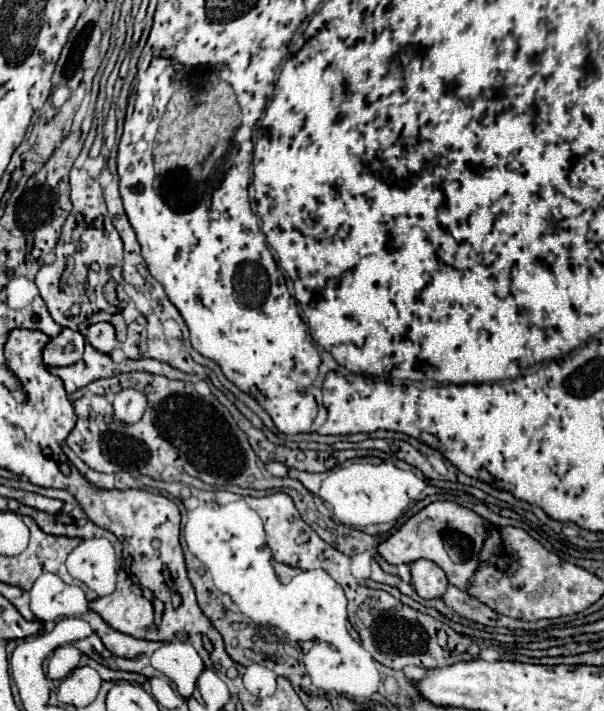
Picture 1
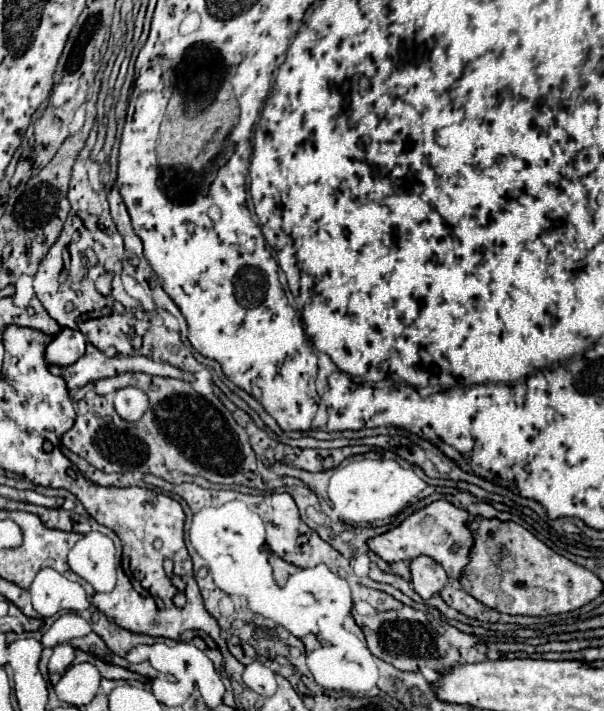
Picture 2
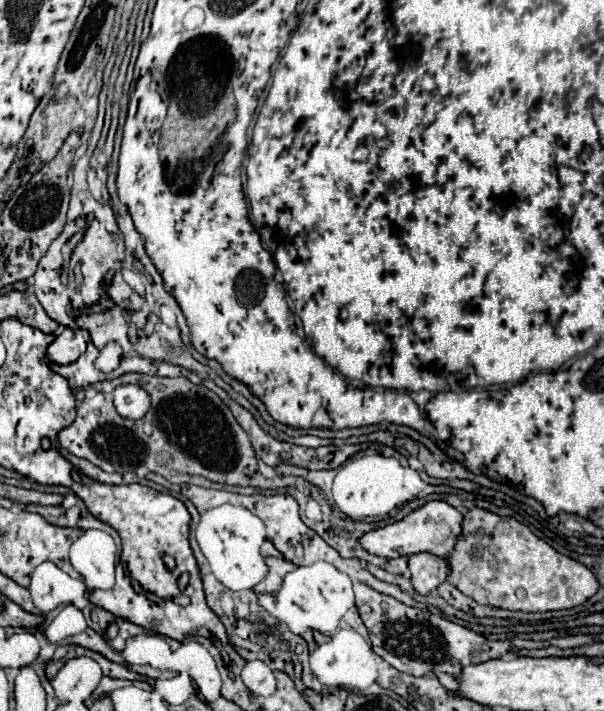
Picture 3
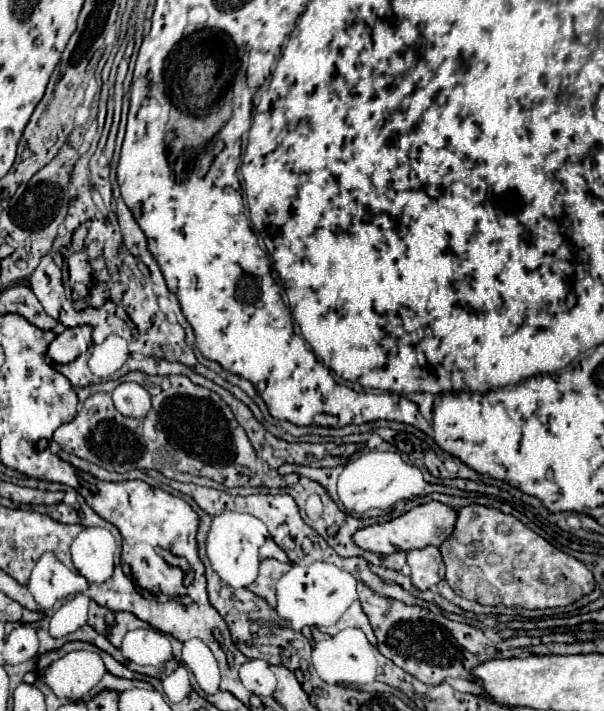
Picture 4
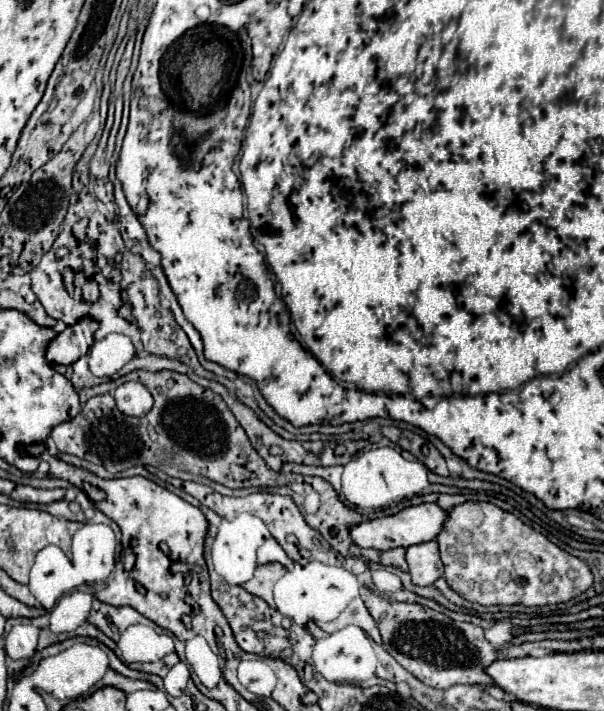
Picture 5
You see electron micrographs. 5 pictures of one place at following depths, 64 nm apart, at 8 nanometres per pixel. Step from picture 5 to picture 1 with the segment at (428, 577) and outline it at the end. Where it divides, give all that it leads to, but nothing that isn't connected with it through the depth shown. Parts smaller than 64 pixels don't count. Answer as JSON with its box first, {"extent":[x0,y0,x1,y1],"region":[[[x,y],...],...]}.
{"extent":[412,560,448,598],"region":[[[418,560],[412,564],[412,586],[420,598],[442,598],[448,586],[448,578],[434,562]]]}

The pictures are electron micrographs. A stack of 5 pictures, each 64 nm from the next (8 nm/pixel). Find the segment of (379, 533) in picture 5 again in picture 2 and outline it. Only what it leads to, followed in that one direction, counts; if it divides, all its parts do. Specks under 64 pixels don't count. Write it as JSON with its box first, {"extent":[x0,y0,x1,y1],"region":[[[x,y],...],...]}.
{"extent":[368,500,474,582],"region":[[[436,500],[426,508],[410,514],[400,526],[368,540],[370,550],[376,552],[386,562],[400,562],[400,560],[410,562],[426,554],[432,560],[436,560],[446,570],[448,578],[454,582],[460,580],[466,564],[470,562],[468,552],[472,550],[472,544],[474,544],[474,534],[470,530],[470,512],[456,508],[448,500]]]}

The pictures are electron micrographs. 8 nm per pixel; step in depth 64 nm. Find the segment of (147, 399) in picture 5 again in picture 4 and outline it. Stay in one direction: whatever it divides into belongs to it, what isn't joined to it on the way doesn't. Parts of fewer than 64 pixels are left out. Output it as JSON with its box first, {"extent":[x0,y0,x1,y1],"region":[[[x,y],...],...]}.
{"extent":[112,382,150,418],"region":[[[124,382],[112,392],[114,406],[120,414],[130,418],[144,418],[150,410],[150,394],[136,382]]]}

